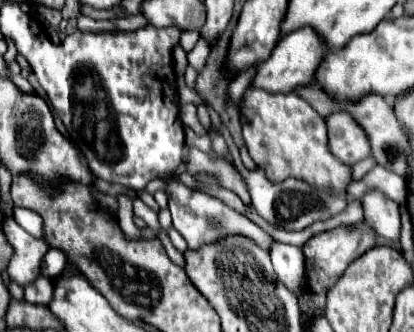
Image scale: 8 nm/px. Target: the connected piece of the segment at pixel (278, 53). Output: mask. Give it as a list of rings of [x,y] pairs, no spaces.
[[[304,26],[302,30],[294,30],[290,34],[286,34],[276,48],[272,50],[270,58],[262,64],[258,64],[258,74],[252,82],[252,86],[256,88],[264,88],[266,92],[290,92],[296,86],[306,86],[314,82],[314,74],[316,68],[320,66],[320,62],[326,56],[326,44],[322,42],[322,38],[318,38],[318,32],[312,30],[310,26]]]

